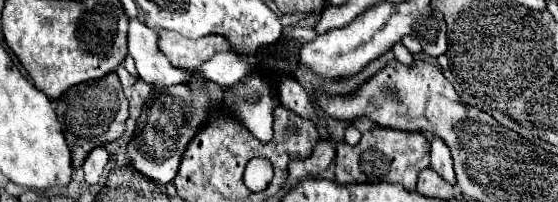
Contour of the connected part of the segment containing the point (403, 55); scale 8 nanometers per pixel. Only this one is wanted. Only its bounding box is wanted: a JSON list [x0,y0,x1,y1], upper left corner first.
[393,43,413,67]

